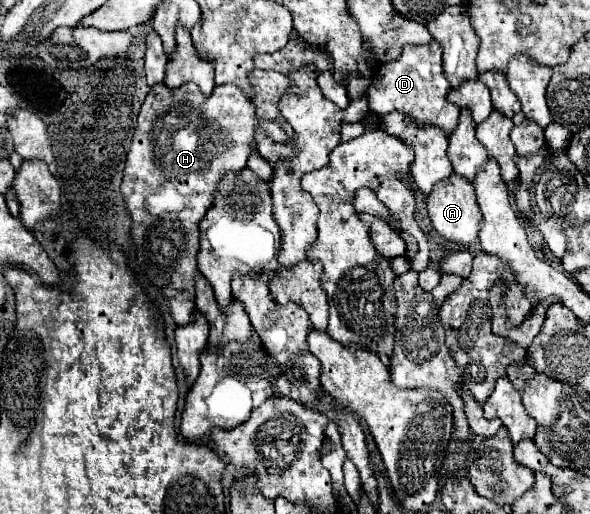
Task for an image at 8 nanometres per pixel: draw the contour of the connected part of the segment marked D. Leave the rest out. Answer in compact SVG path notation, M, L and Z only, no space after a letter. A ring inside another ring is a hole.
M434 39L428 45L406 45L396 61L382 65L368 87L368 103L374 113L384 115L400 111L410 115L418 125L436 125L442 131L452 133L458 125L460 109L446 99L448 89L450 85L442 69L440 43Z

